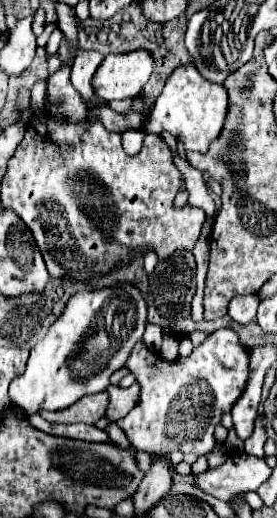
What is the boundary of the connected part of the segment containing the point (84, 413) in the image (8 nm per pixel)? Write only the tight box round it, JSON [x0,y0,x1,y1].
[39,392,109,424]

